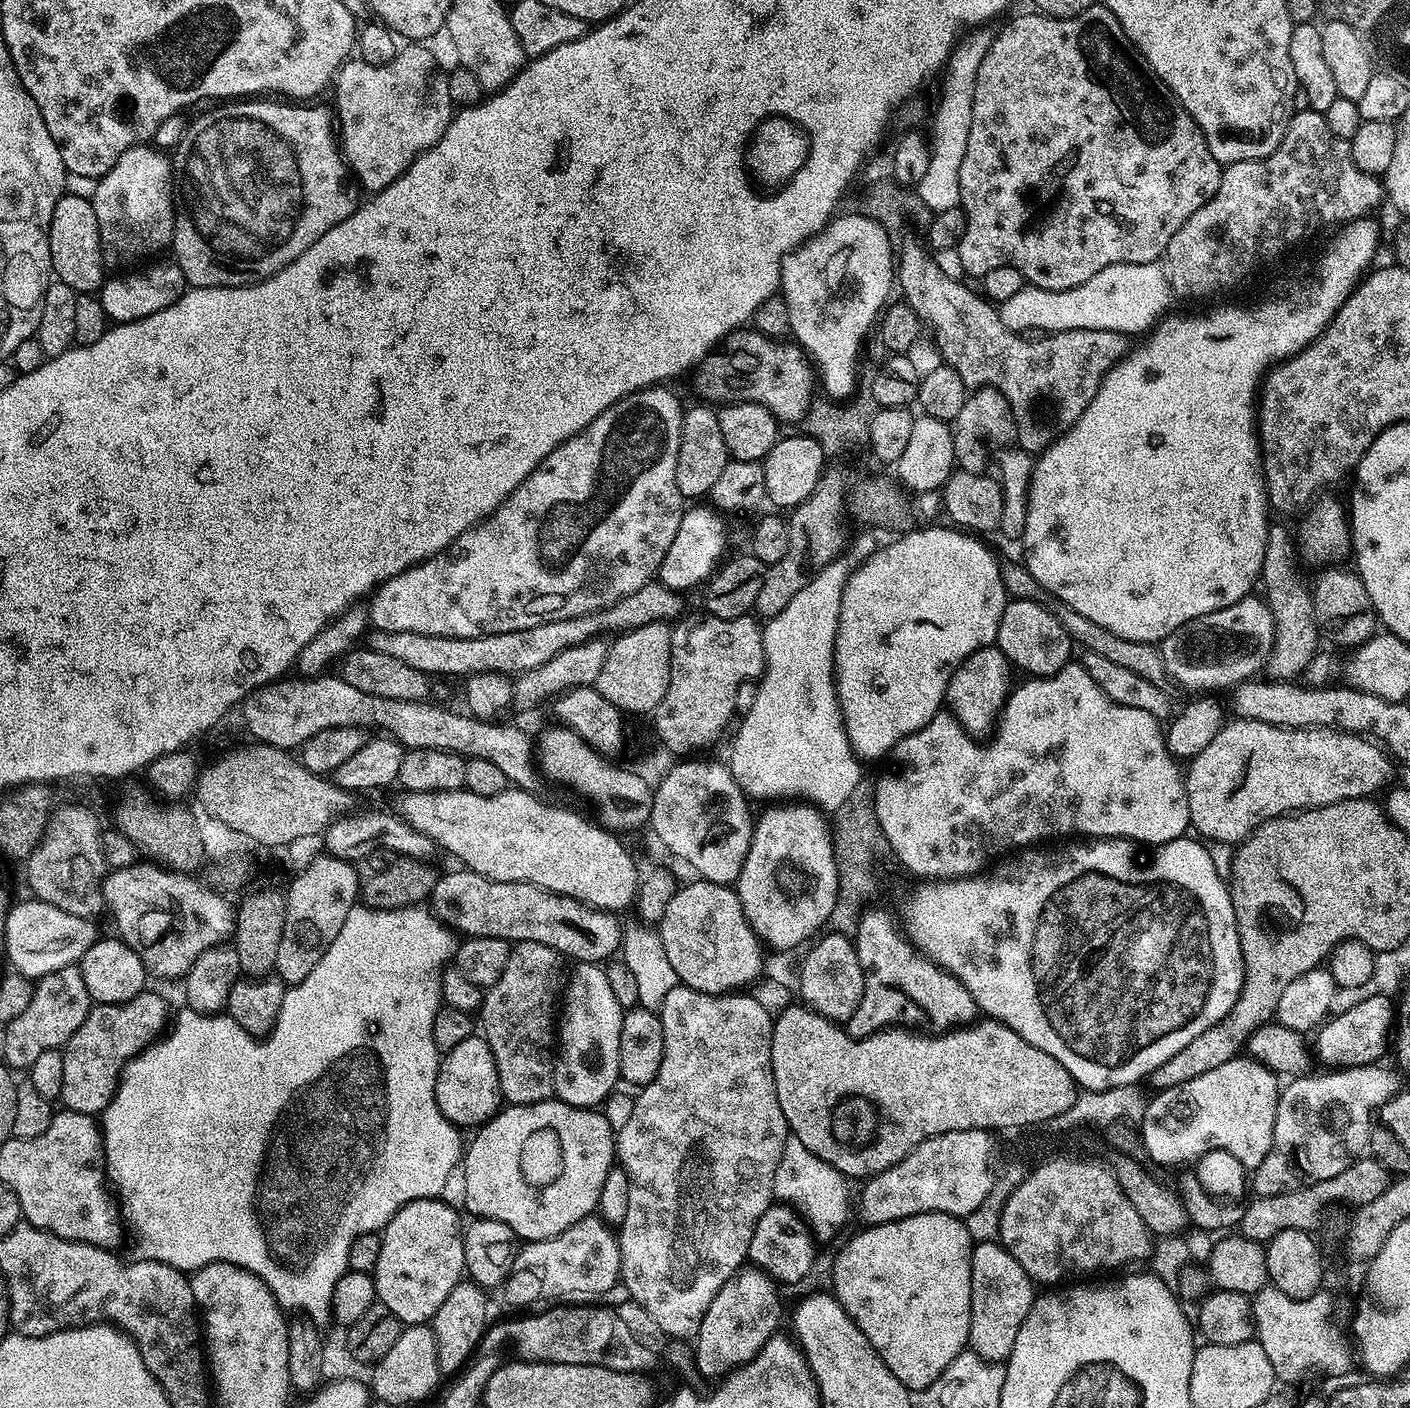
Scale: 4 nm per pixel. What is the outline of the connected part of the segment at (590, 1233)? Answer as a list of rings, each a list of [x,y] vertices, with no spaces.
[[[593,1214],[582,1218],[578,1222],[574,1222],[574,1226],[570,1226],[566,1230],[562,1230],[562,1234],[558,1234],[554,1238],[546,1238],[545,1240],[533,1240],[525,1243],[523,1247],[517,1251],[514,1262],[512,1263],[512,1273],[505,1278],[504,1283],[498,1289],[500,1300],[508,1308],[524,1308],[520,1310],[528,1310],[531,1304],[540,1304],[536,1306],[567,1306],[570,1304],[586,1304],[591,1305],[593,1302],[599,1301],[600,1296],[614,1286],[620,1280],[620,1241],[617,1235],[600,1219],[599,1215]]]

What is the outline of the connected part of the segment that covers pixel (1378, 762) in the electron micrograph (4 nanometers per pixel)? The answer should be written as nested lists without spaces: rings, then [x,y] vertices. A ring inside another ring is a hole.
[[[1239,718],[1233,719],[1233,721],[1233,724],[1232,721],[1225,723],[1224,728],[1214,738],[1214,742],[1210,742],[1210,746],[1206,746],[1206,750],[1202,750],[1197,756],[1191,757],[1189,764],[1192,765],[1186,768],[1184,785],[1188,791],[1188,801],[1190,802],[1191,827],[1193,829],[1197,828],[1201,832],[1199,835],[1205,841],[1221,840],[1224,844],[1233,843],[1232,845],[1235,845],[1237,842],[1246,839],[1257,826],[1265,824],[1266,821],[1274,819],[1275,816],[1287,816],[1305,808],[1320,808],[1323,804],[1333,804],[1343,800],[1368,798],[1376,794],[1372,792],[1378,791],[1379,788],[1383,789],[1388,784],[1384,776],[1390,781],[1393,779],[1393,761],[1384,764],[1384,759],[1389,756],[1389,753],[1377,741],[1367,735],[1342,732],[1338,728],[1275,728],[1266,722],[1254,722],[1253,720],[1241,720]]]

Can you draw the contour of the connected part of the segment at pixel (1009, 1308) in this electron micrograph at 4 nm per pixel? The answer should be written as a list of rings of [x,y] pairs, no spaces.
[[[989,1238],[972,1249],[972,1301],[970,1302],[970,1330],[968,1348],[988,1364],[1004,1364],[1010,1350],[1014,1350],[1014,1338],[1030,1314],[1034,1299],[1034,1282],[1018,1266],[1018,1258],[1004,1249],[1003,1244]]]

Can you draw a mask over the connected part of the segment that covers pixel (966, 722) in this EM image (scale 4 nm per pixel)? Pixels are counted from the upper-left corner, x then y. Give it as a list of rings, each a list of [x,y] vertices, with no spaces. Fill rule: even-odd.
[[[995,645],[980,648],[956,668],[947,686],[945,703],[965,732],[979,736],[993,729],[1011,692],[1012,675],[1014,670],[1011,664]]]

